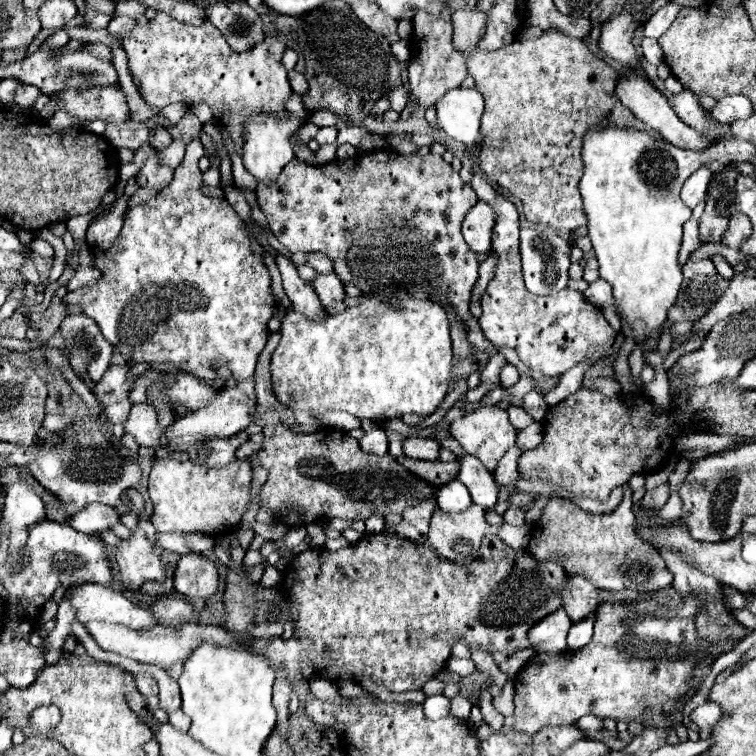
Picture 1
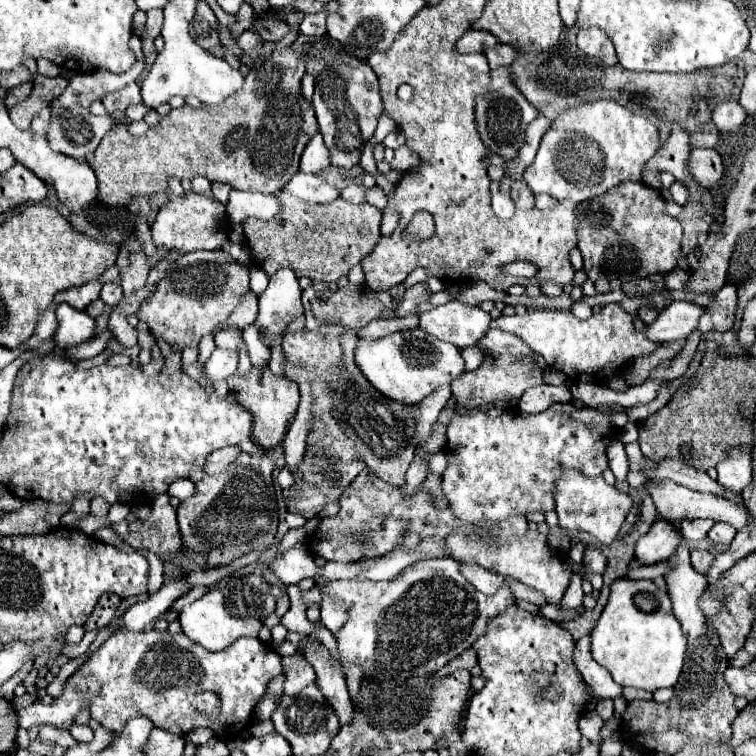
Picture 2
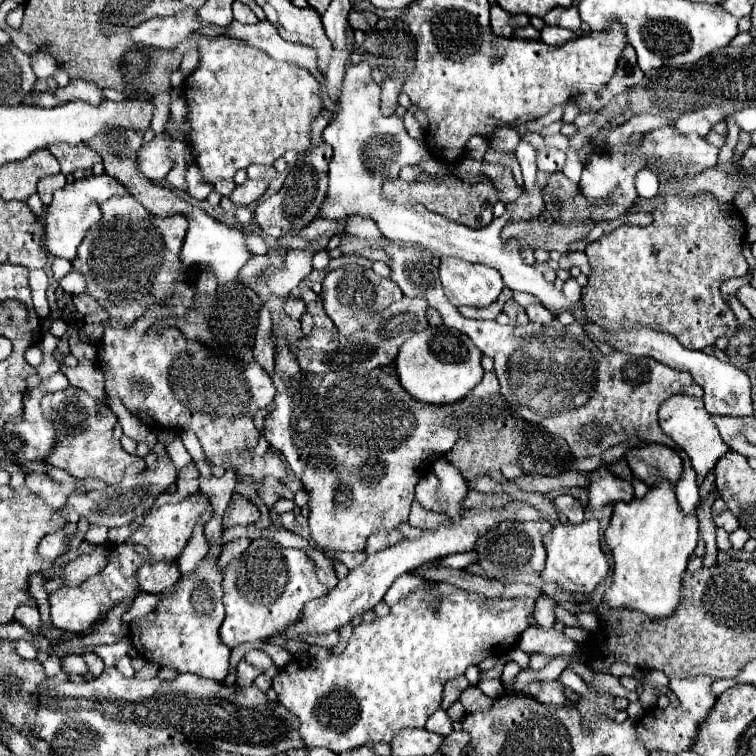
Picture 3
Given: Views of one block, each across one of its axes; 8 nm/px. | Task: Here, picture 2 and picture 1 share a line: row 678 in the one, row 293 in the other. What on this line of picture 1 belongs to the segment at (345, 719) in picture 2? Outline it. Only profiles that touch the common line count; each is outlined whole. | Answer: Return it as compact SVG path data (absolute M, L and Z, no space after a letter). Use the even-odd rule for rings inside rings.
M316 274L314 278L314 290L320 298L320 302L328 308L338 306L344 302L344 284L338 280L336 274Z

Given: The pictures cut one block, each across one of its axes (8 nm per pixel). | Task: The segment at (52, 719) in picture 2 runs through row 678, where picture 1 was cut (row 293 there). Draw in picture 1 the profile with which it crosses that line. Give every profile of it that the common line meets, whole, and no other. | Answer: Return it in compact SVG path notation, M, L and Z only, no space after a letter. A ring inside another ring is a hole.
M192 140L186 146L182 164L174 170L170 186L164 188L154 202L134 206L112 248L94 256L94 268L102 272L102 280L88 288L68 292L64 304L78 306L94 318L104 338L114 344L128 362L168 362L186 372L226 366L232 370L232 378L242 382L254 374L258 354L268 338L268 320L276 304L270 292L270 274L262 260L254 256L242 220L226 200L204 196L202 172L198 168L202 156L204 146L200 140Z

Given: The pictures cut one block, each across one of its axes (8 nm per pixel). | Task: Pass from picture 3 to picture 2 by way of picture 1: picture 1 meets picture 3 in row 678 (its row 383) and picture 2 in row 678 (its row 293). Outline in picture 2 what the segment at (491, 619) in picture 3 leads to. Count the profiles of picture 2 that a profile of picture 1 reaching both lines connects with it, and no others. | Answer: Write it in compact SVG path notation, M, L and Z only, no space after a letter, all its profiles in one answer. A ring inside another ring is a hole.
M440 558L440 560L422 560L406 570L402 570L394 580L338 580L330 582L326 590L330 590L334 596L342 598L342 602L348 608L348 622L344 628L336 634L338 650L340 654L362 666L368 676L390 680L400 678L406 680L414 674L432 674L432 668L442 668L452 658L460 656L464 650L468 650L476 638L484 632L486 622L492 616L498 616L508 606L514 604L514 596L510 588L500 588L496 594L488 596L478 592L458 570L460 562L452 558Z

